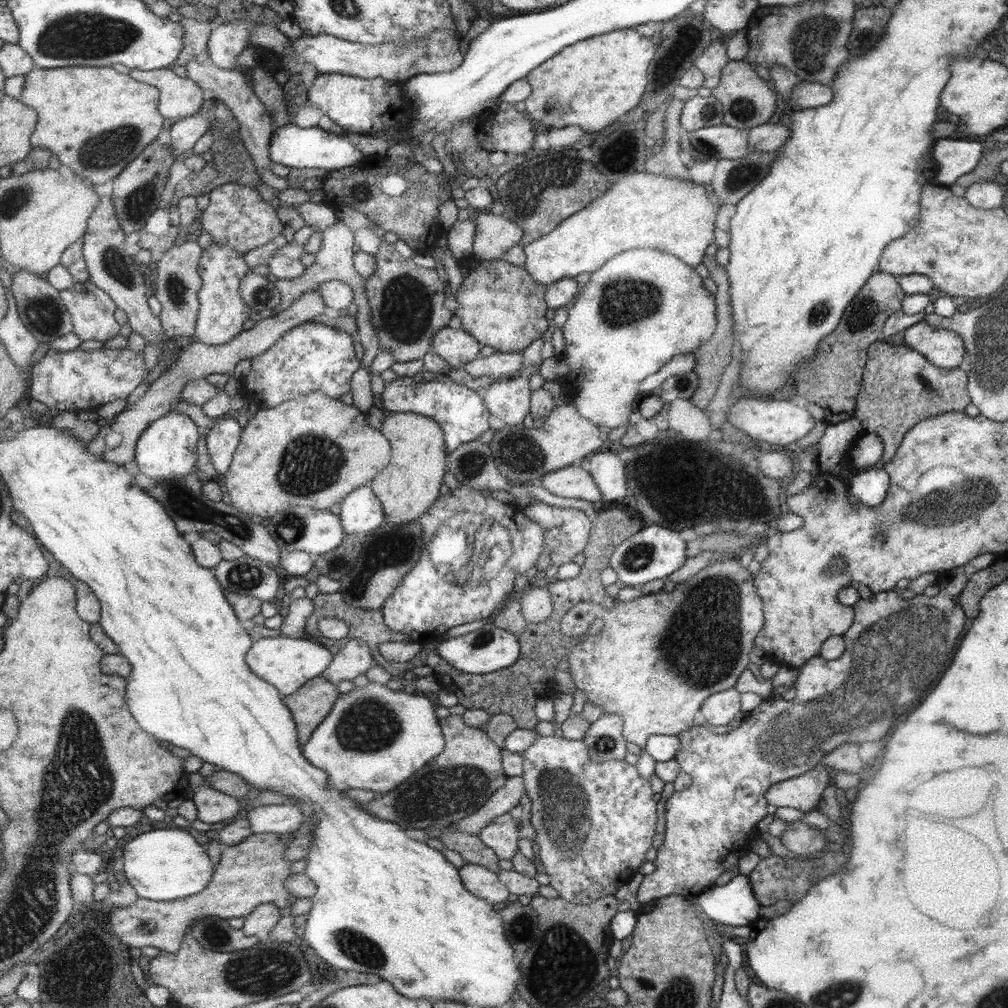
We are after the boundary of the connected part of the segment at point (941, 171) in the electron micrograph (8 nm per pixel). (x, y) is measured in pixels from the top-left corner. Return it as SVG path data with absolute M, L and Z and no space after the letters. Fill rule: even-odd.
M971 138L936 139L932 157L938 171L934 184L949 186L962 174L971 172L982 157L981 143Z

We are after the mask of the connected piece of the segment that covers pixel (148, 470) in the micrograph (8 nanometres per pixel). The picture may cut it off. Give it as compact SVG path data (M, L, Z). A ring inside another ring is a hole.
M176 409L148 426L137 444L135 464L155 484L164 480L177 480L196 472L197 442L201 438L199 426L189 415Z

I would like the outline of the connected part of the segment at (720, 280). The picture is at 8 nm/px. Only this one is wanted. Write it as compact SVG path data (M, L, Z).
M704 255L700 262L708 270L708 276L716 284L716 306L717 306L717 329L709 341L699 346L699 349L693 351L695 358L695 368L693 373L699 378L699 386L697 392L693 394L689 400L698 408L705 409L707 402L713 398L717 385L720 383L721 375L725 367L729 364L731 348L733 348L733 340L731 340L731 306L729 306L730 296L728 293L730 282L726 276L726 272L720 265L716 265L713 259Z

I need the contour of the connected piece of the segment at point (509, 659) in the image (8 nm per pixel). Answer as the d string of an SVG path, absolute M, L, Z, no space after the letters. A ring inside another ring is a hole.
M492 622L464 635L445 637L445 640L438 642L432 649L450 667L467 674L487 674L501 668L507 669L519 658L517 636L511 631L493 626Z

